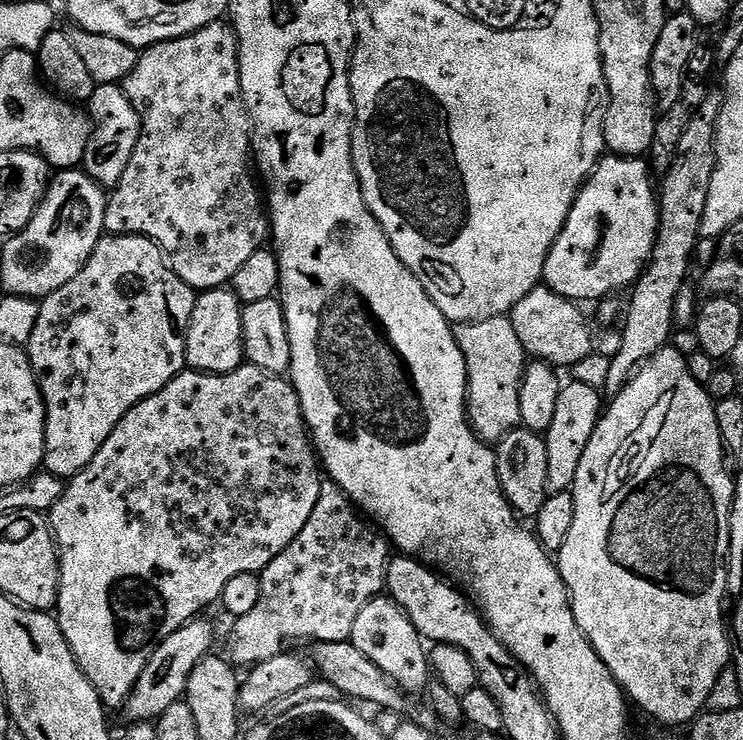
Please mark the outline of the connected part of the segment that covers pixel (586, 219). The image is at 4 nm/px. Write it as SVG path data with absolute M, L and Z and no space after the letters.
M608 154L601 159L593 170L591 176L588 177L587 182L580 187L578 198L574 202L574 206L570 210L570 214L566 218L566 226L562 226L562 234L558 234L558 238L554 242L554 246L550 250L550 254L546 258L546 266L544 267L543 283L550 291L557 292L558 295L564 296L565 299L575 302L583 302L582 300L592 300L591 302L599 302L605 298L611 297L613 294L620 294L625 290L631 289L636 283L636 279L640 277L644 270L645 264L652 256L654 250L654 242L656 241L656 231L660 225L660 206L658 203L658 188L654 183L653 173L650 171L650 164L647 159L637 158L634 156L617 156L615 154Z

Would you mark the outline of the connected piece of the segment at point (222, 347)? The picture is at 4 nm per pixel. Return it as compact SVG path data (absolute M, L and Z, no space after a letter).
M231 287L211 288L196 297L194 314L190 314L190 326L186 334L187 367L193 372L211 372L221 376L233 372L245 363L244 339L242 338L242 314L240 300Z

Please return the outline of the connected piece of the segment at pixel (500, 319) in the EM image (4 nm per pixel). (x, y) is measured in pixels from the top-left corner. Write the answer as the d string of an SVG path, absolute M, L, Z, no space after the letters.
M495 316L469 324L457 324L456 341L466 358L468 375L468 423L485 442L499 442L507 432L521 427L519 390L526 355L508 316Z

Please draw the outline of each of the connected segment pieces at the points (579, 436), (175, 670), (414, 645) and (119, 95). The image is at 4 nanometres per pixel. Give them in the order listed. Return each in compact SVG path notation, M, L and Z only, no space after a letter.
M572 380L561 387L558 404L555 407L554 422L550 423L544 436L546 442L546 486L549 493L567 492L574 478L578 478L578 465L582 463L582 454L594 434L602 415L600 404L601 389L594 386L582 386L582 382Z
M205 618L189 620L170 638L166 638L154 650L150 662L142 670L142 678L134 686L134 690L124 703L122 715L128 722L155 722L156 719L166 711L174 702L185 699L190 674L194 674L194 666L202 662L204 657L213 651L212 648L212 624Z
M374 596L370 602L366 602L366 606L362 606L354 622L350 643L362 650L362 654L366 654L366 658L370 658L370 662L374 662L374 666L378 666L378 670L382 670L382 674L389 676L404 692L423 693L427 689L430 679L429 649L414 622L410 622L402 606L398 606L398 602L394 602L391 596Z
M97 84L93 96L87 100L86 111L92 121L92 133L82 168L94 183L111 190L126 174L126 166L130 166L134 146L138 146L142 117L120 84Z

